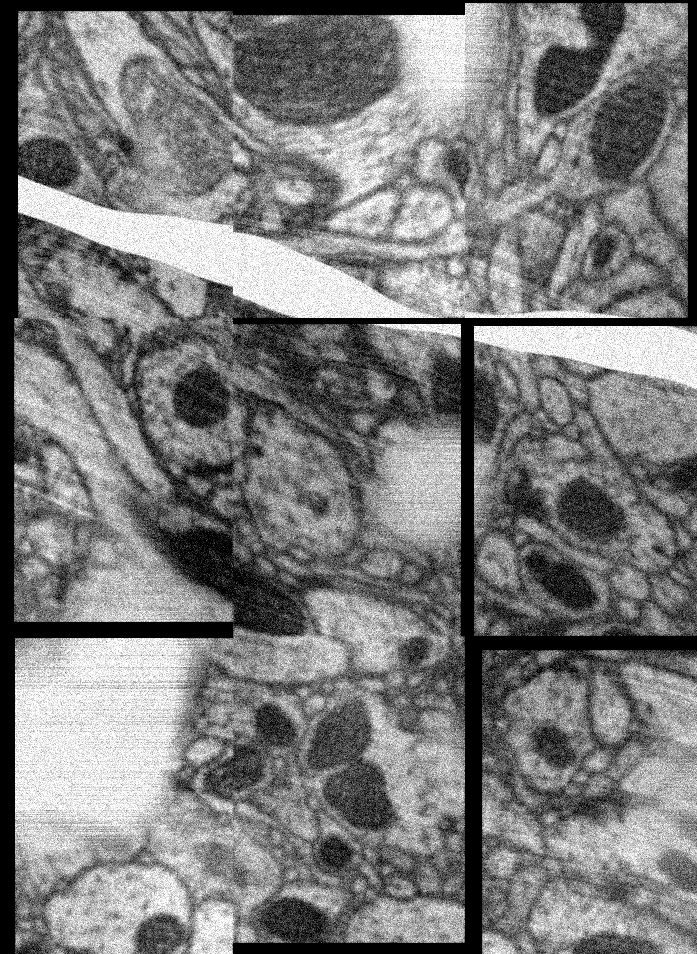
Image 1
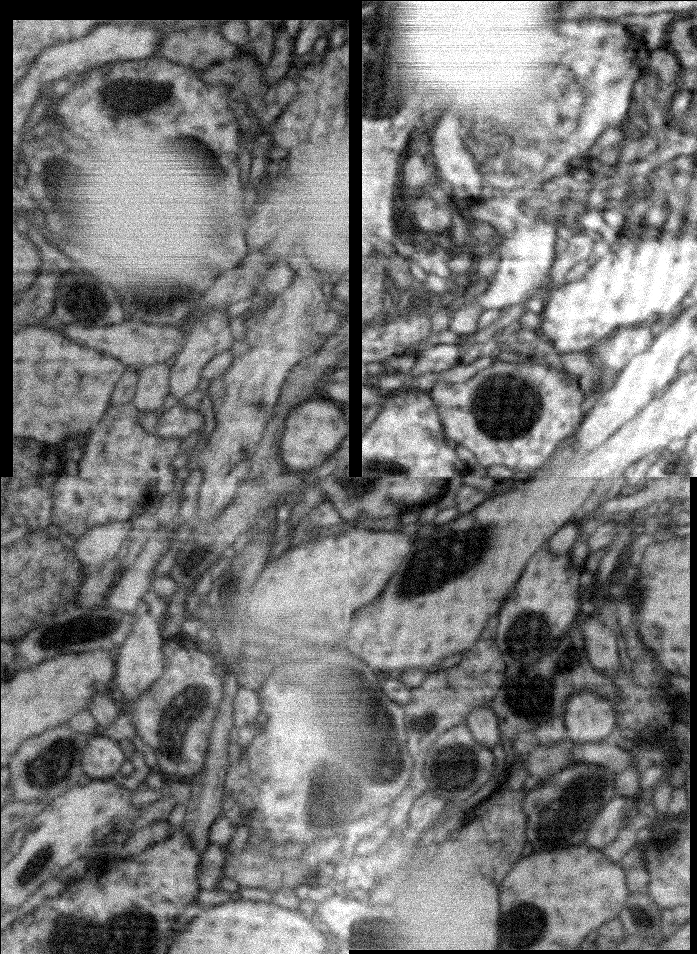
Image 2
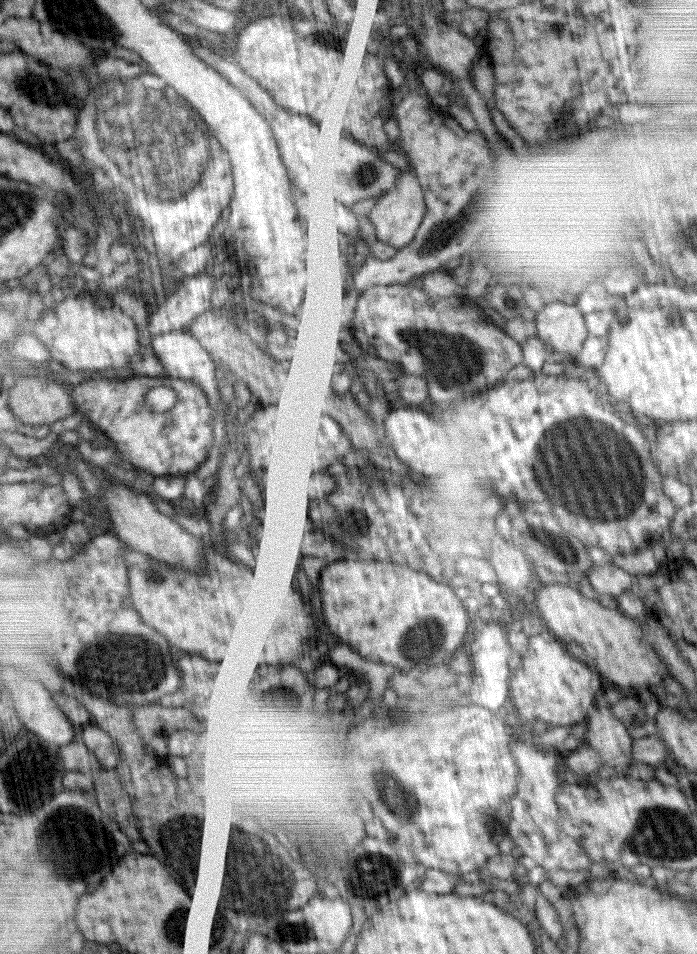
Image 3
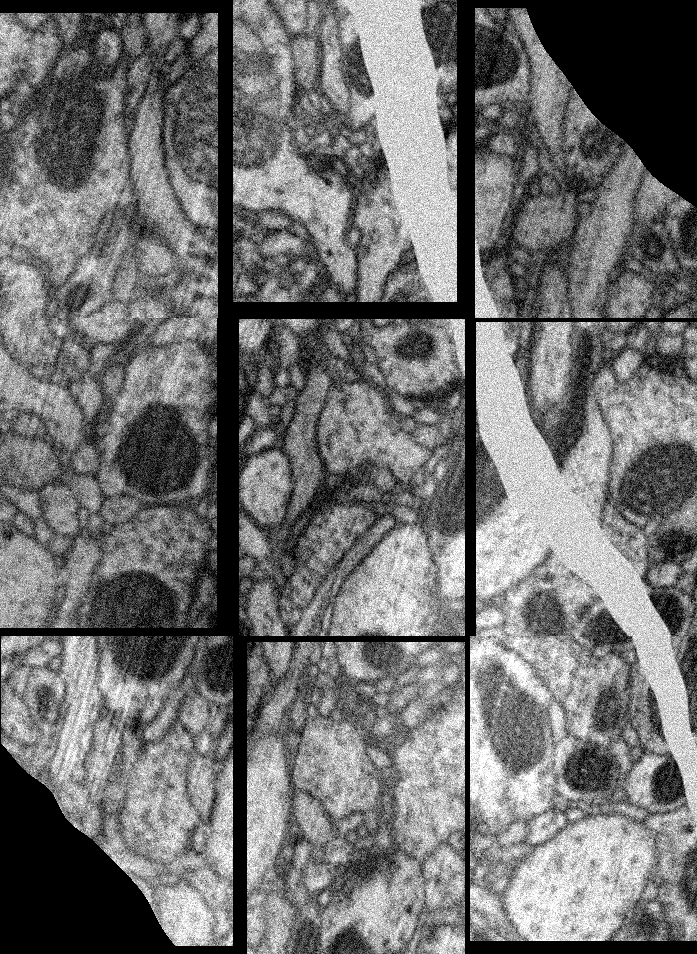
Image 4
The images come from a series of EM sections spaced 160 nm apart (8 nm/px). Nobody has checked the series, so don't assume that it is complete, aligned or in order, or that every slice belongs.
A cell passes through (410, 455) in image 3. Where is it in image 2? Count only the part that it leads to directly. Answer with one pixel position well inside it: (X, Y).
(314, 428)

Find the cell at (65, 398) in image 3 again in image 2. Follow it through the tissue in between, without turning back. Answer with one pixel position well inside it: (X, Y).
(615, 352)

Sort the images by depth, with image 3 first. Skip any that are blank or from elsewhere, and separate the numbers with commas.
3, 4, 1, 2

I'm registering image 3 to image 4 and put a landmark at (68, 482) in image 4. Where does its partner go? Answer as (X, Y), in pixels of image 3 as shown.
(539, 324)

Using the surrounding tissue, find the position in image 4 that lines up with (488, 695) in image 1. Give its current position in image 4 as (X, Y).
(353, 707)

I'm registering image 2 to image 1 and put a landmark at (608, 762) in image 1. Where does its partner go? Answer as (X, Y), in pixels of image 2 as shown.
(132, 738)

